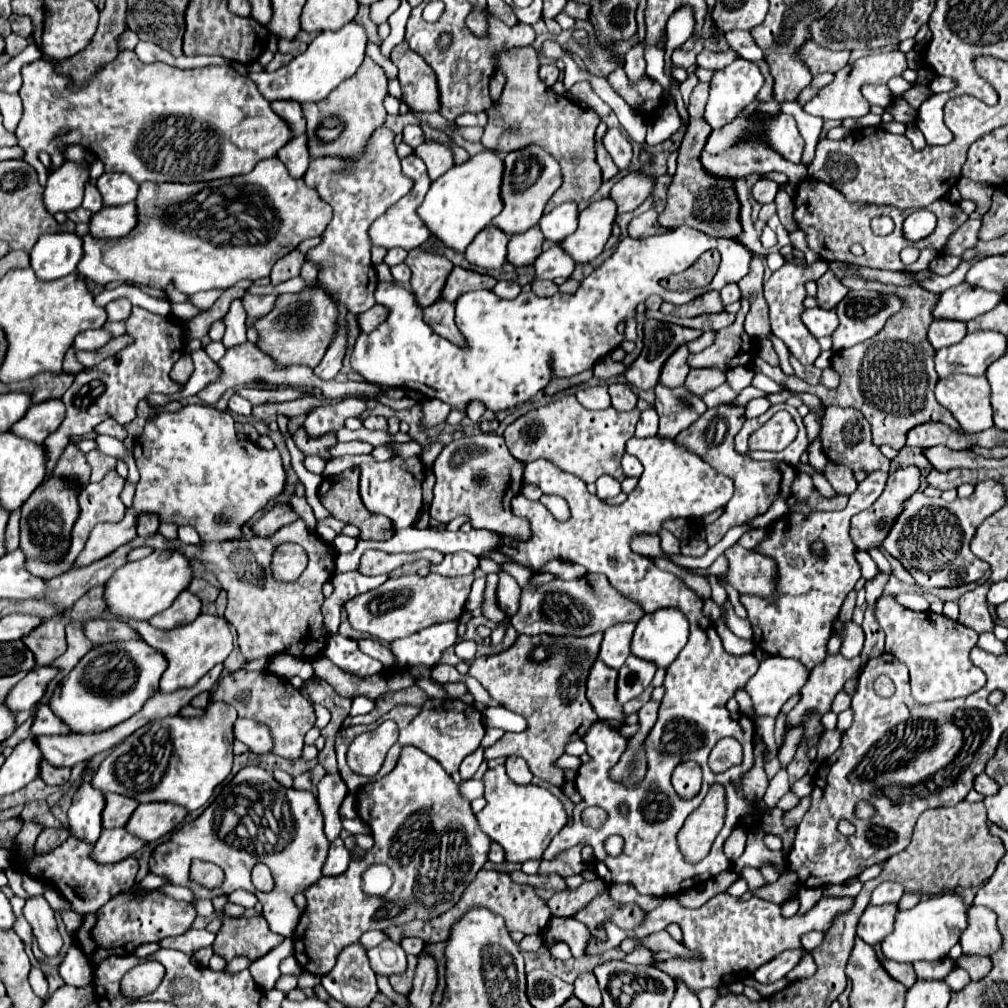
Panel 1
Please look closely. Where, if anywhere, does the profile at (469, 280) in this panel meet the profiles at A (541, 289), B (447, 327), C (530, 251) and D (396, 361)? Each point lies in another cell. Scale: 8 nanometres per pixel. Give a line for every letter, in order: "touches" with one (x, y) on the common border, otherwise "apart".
A: apart
B: touches (447, 301)
C: apart
D: touches (471, 290)

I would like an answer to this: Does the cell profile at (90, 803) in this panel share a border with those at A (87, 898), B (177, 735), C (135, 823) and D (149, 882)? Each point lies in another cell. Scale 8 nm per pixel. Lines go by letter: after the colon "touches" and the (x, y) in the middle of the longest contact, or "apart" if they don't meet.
A: touches (81, 840)
B: touches (93, 786)
C: apart
D: apart

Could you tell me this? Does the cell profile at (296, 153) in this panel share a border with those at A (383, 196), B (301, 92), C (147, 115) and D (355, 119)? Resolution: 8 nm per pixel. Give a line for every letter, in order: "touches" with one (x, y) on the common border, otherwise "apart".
A: touches (306, 169)
B: apart
C: touches (282, 147)
D: touches (306, 147)

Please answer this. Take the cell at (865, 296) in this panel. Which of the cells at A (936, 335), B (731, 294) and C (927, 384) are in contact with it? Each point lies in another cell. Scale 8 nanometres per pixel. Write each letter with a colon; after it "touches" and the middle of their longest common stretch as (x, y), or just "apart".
A: apart
B: apart
C: touches (882, 327)

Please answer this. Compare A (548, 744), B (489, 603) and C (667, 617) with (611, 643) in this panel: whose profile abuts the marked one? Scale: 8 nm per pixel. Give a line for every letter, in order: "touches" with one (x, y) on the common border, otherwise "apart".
A: touches (600, 645)
B: apart
C: touches (631, 638)

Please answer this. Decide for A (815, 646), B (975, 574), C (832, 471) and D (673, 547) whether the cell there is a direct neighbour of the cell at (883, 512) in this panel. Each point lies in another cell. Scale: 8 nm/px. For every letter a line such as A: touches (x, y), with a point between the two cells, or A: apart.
A: touches (862, 511)
B: touches (895, 517)
C: apart
D: apart

